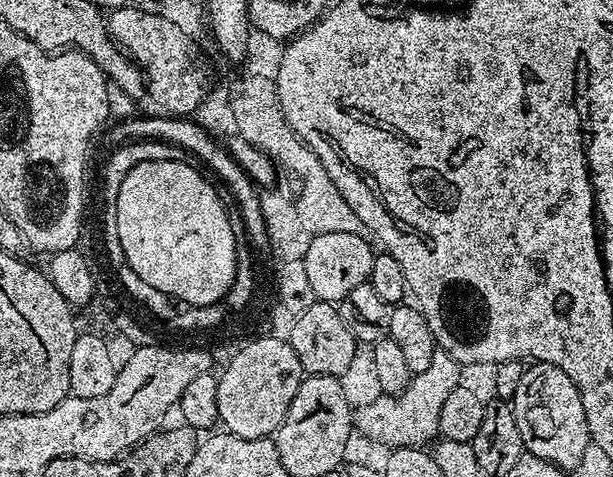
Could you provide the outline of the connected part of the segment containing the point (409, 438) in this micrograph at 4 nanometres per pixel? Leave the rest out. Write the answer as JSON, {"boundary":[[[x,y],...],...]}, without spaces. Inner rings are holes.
{"boundary":[[[438,349],[435,357],[431,357],[431,367],[423,369],[423,373],[413,375],[409,386],[401,394],[382,393],[377,400],[360,408],[355,415],[356,430],[389,449],[394,447],[424,448],[432,444],[439,435],[437,430],[439,409],[443,409],[443,401],[447,401],[451,389],[455,389],[462,382],[461,371],[463,371],[462,364],[452,359],[447,352]]]}

